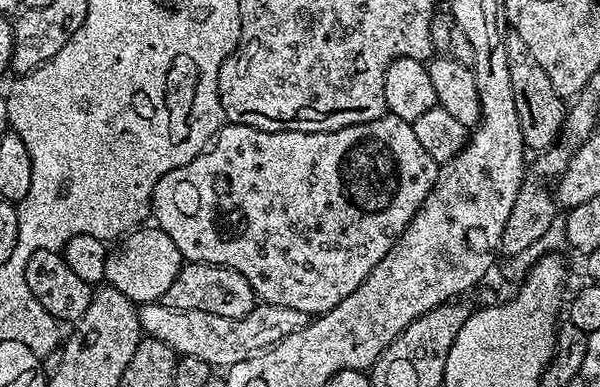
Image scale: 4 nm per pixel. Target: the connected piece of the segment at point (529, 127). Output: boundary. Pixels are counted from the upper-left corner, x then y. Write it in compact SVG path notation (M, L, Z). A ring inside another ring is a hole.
M515 31L505 34L508 75L511 77L512 95L515 97L516 115L519 116L520 131L523 133L525 148L541 151L559 140L559 133L565 123L567 102L559 97L552 87L548 75L529 53L528 47Z

